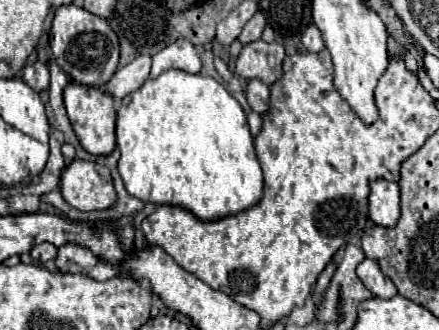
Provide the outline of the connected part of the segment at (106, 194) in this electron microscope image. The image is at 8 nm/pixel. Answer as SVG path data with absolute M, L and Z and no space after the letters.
M74 159L62 171L60 189L64 199L80 211L108 209L116 201L116 191L108 167L92 161Z

